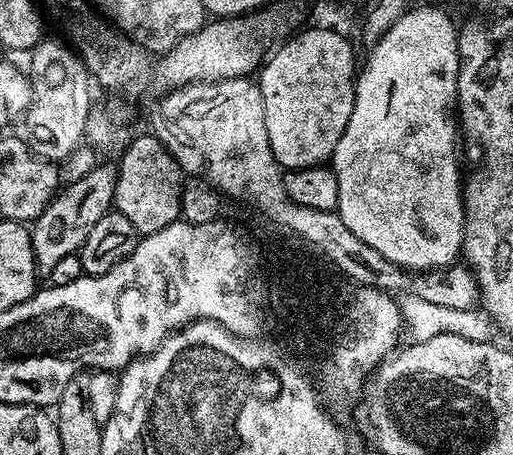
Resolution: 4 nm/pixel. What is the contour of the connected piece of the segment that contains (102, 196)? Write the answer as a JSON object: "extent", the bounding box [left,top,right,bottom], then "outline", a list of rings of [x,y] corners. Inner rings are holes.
{"extent":[32,163,117,275],"outline":[[[99,163],[89,174],[68,183],[50,201],[46,209],[32,222],[33,255],[38,274],[48,275],[51,267],[66,255],[80,254],[87,235],[91,235],[95,223],[114,208],[115,187],[117,186],[117,165]]]}

